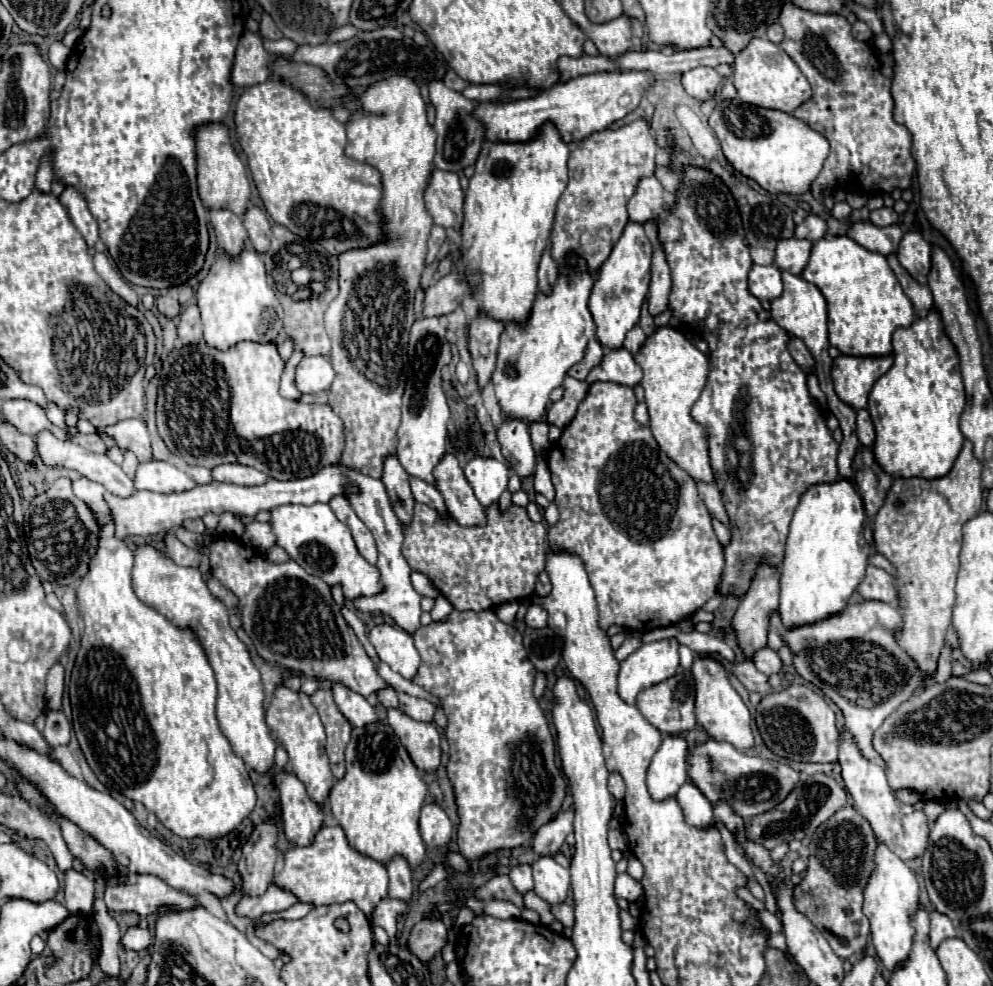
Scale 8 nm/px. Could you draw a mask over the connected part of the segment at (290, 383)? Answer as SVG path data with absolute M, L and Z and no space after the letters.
M294 352L292 358L286 362L286 370L284 370L282 380L280 380L280 394L282 394L284 398L296 400L296 398L302 396L302 394L296 390L296 386L294 386L294 368L296 368L296 364L298 364L300 360L302 360L302 352Z

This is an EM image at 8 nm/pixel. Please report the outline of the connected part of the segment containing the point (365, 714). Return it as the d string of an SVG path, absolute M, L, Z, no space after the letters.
M332 684L332 694L334 694L334 700L336 700L338 708L342 708L342 714L350 720L350 724L354 728L380 722L374 706L370 706L364 696L352 692L344 684Z

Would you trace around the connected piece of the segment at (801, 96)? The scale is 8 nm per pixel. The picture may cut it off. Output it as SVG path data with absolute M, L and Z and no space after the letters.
M766 38L750 40L750 44L740 54L736 54L732 68L734 68L734 86L738 90L738 98L746 104L792 114L802 102L806 102L812 96L810 82L798 70L794 60L778 44Z

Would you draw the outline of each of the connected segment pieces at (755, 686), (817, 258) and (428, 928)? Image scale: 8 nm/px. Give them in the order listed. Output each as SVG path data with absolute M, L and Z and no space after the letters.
M704 652L704 654L698 654L700 658L714 658L714 660L718 660L730 674L734 674L750 692L758 692L758 694L770 694L772 692L772 688L770 688L770 684L768 684L768 676L766 674L762 674L762 672L758 672L756 670L756 666L750 662L750 660L744 660L744 662L728 662L726 658L722 658L720 654L716 654L716 652Z
M848 236L822 238L814 242L810 260L802 272L802 278L812 282L828 302L828 332L830 344L848 356L886 356L892 352L892 334L896 328L910 326L914 322L914 308L910 298L902 292L894 272L890 270L886 256L870 252Z
M424 918L416 922L410 932L408 948L422 960L430 960L446 944L446 926L438 918Z

